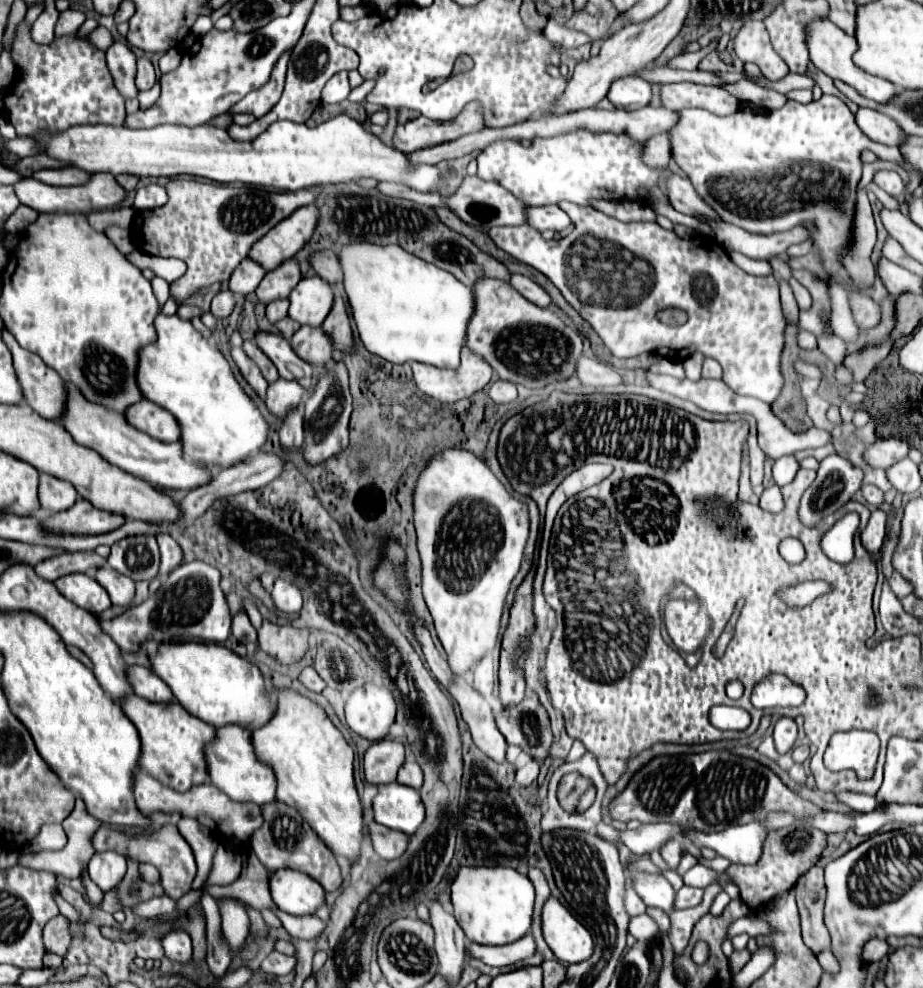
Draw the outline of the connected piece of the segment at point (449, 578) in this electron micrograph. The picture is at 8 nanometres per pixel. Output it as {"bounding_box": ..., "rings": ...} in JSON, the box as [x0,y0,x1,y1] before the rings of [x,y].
{"bounding_box":[413,448,529,674],"rings":[[[447,448],[433,456],[429,466],[421,470],[413,490],[413,514],[421,554],[423,596],[435,620],[435,630],[447,652],[451,670],[455,674],[465,674],[473,670],[473,666],[491,652],[497,642],[503,602],[511,580],[519,572],[523,546],[529,534],[527,506],[503,488],[481,458],[461,448]]]}

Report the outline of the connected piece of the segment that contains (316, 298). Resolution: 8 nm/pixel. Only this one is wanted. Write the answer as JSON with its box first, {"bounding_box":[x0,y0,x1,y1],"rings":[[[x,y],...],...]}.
{"bounding_box":[289,276,333,328],"rings":[[[307,276],[293,288],[289,300],[289,318],[301,326],[319,328],[333,306],[333,290],[319,276]]]}

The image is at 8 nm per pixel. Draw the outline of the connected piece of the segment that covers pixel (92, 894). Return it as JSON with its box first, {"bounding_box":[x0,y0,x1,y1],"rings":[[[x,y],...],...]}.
{"bounding_box":[81,868,103,904],"rings":[[[87,868],[81,870],[81,880],[83,880],[83,886],[85,886],[87,896],[91,898],[91,902],[93,902],[93,904],[99,904],[101,898],[103,898],[103,892],[101,892],[93,882],[91,882],[91,878],[89,878],[89,874],[87,874]]]}

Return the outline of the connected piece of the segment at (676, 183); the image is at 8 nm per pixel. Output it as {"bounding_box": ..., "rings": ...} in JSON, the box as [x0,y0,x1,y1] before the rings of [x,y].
{"bounding_box":[665,174,719,218],"rings":[[[669,174],[665,182],[667,182],[667,192],[669,192],[669,202],[677,212],[683,212],[683,214],[689,214],[689,216],[703,214],[703,216],[709,216],[709,218],[719,218],[715,214],[715,210],[705,200],[701,200],[697,196],[689,178]]]}

